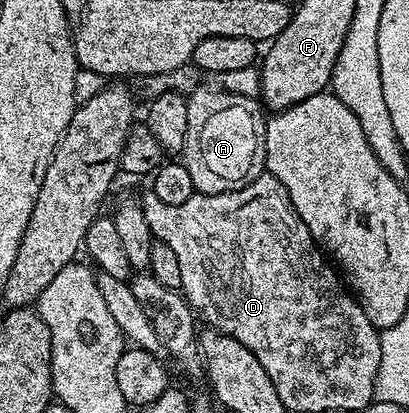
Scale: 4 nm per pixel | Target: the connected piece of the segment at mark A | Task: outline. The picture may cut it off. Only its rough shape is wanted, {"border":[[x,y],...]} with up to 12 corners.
{"border":[[215,85],[187,95],[197,194],[266,170],[265,111]]}

